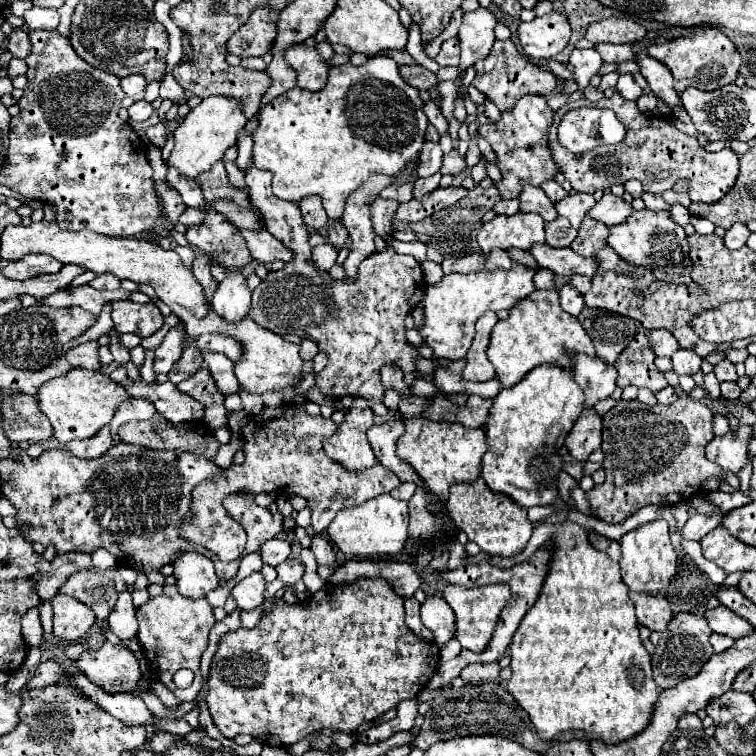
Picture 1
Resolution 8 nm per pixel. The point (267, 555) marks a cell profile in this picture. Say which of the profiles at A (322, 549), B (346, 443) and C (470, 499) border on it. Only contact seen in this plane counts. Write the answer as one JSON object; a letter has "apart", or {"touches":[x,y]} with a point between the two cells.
{"A":"apart","B":"apart","C":"apart"}

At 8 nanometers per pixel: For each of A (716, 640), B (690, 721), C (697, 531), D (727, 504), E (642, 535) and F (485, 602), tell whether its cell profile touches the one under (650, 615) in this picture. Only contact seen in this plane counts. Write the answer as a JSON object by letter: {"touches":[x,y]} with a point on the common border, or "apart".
{"A":"apart","B":"apart","C":"apart","D":"apart","E":{"touches":[645,592]},"F":"apart"}

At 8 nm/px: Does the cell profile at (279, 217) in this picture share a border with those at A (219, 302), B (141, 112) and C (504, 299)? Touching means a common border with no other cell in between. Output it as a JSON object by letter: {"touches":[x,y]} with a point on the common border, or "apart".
{"A":{"touches":[250,301]},"B":"apart","C":{"touches":[424,294]}}

